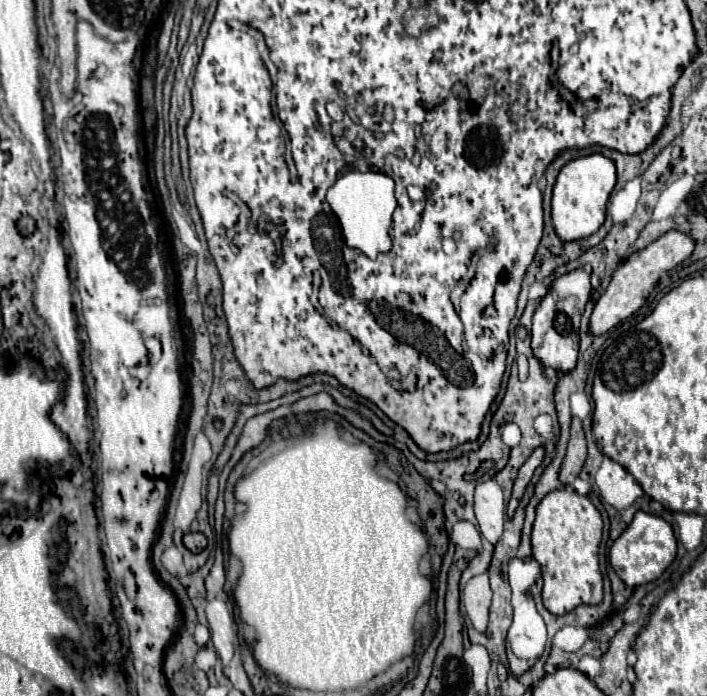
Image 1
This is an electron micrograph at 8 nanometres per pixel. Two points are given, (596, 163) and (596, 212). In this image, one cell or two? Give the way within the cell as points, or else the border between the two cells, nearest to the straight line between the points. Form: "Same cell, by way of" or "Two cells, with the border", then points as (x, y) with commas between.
Same cell, by way of (587, 187)

